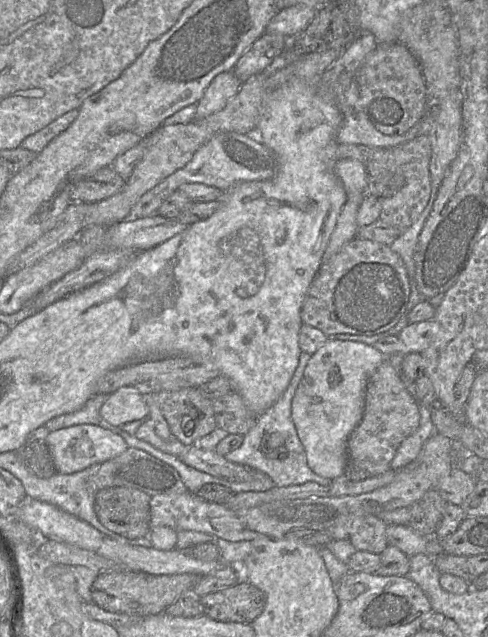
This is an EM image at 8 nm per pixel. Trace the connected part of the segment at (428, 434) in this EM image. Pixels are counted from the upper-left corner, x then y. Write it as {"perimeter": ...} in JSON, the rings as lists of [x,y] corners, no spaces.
{"perimeter":[[[419,405],[420,422],[417,430],[408,436],[398,447],[391,461],[391,470],[400,470],[419,455],[424,444],[433,436],[435,427],[431,420],[430,408]]]}

